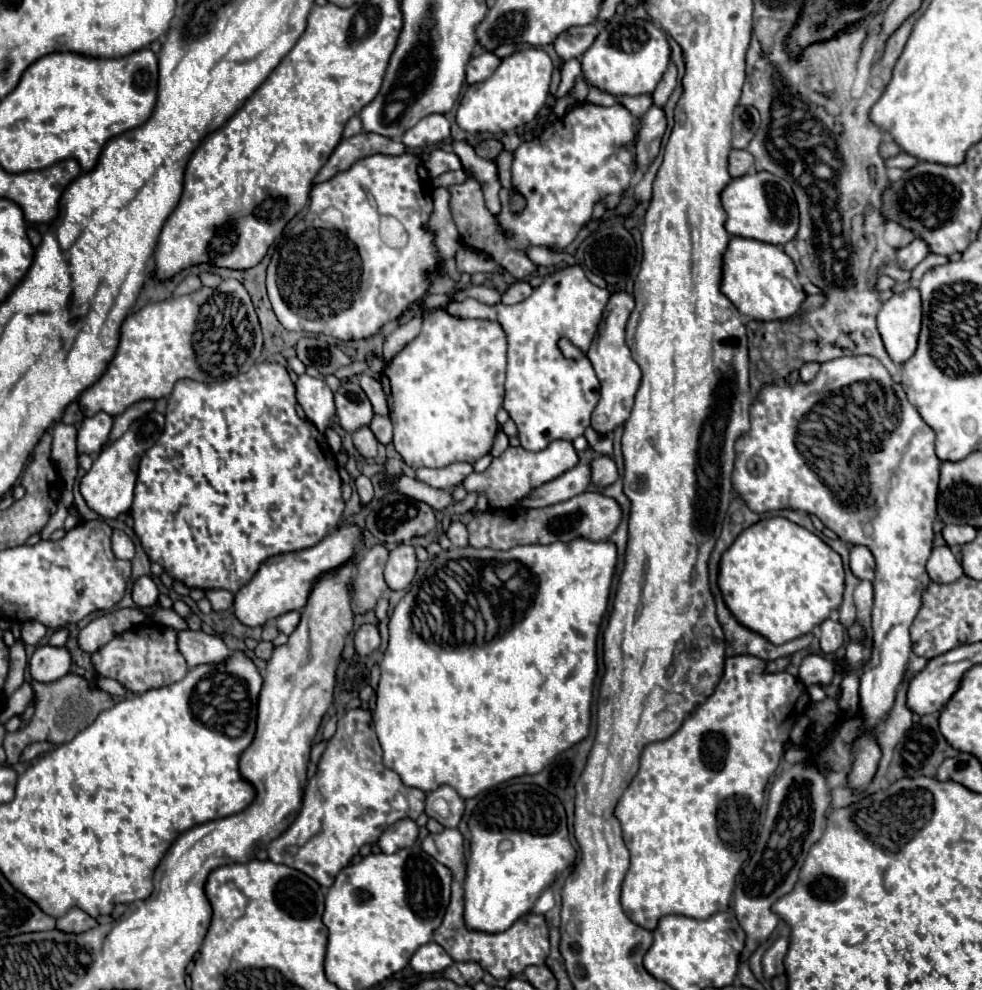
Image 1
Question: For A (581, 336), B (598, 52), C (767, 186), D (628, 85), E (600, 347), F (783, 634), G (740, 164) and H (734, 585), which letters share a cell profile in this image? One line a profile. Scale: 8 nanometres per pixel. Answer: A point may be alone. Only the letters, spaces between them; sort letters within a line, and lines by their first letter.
A
B D
C
E
F H
G

